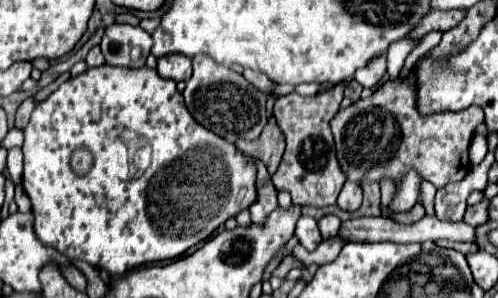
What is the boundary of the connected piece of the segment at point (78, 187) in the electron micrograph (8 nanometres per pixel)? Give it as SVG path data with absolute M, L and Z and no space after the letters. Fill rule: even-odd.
M102 64L102 66L98 66L98 68L88 68L88 70L86 70L86 72L82 72L82 74L80 74L80 76L76 76L76 78L70 78L70 80L68 80L68 82L64 82L64 84L62 84L62 86L60 86L60 88L58 88L58 90L56 90L56 92L52 92L52 94L50 94L50 96L48 96L48 98L46 98L46 100L44 100L44 102L40 102L40 104L38 104L38 106L36 106L36 108L34 108L34 112L32 112L32 118L30 118L30 122L28 122L28 126L26 126L26 130L24 130L24 146L22 146L22 152L24 152L24 180L22 180L22 186L24 186L24 190L26 190L26 194L28 194L28 198L30 198L30 202L32 202L32 214L34 214L34 230L36 230L36 234L38 234L38 238L40 238L40 240L42 240L42 242L44 242L44 244L50 244L50 246L52 246L52 248L56 248L56 250L58 250L58 252L62 252L62 254L64 254L64 256L66 256L66 258L70 258L70 260L84 260L84 262L88 262L88 264L92 264L92 266L96 266L96 268L102 268L102 270L106 270L106 272L108 272L108 274L110 274L110 276L124 276L124 274L126 274L126 272L130 272L130 270L132 270L132 268L138 268L138 266L142 266L142 264L150 264L150 262L160 262L160 260L168 260L168 258L176 258L176 256L180 256L180 254L184 254L184 252L186 252L186 250L190 250L190 248L192 248L192 246L196 246L196 244L198 244L198 242L202 242L202 240L206 240L206 238L208 238L208 236L210 236L210 234L212 234L212 232L214 232L214 230L216 230L216 228L220 228L220 226L224 226L224 222L226 222L226 220L228 220L228 218L236 218L236 216L238 216L238 214L240 214L240 212L242 212L242 210L246 210L246 208L250 208L250 206L252 206L252 204L254 204L254 200L256 200L256 164L252 164L252 162L250 162L250 160L248 160L248 158L246 158L246 156L244 156L244 154L242 154L242 152L238 152L238 150L236 150L236 146L234 146L234 144L230 144L230 142L226 142L226 140L222 140L222 138L220 138L220 136L216 136L216 134L214 134L214 132L210 132L210 130L206 130L206 128L202 128L202 126L200 126L200 124L198 124L198 122L196 122L196 120L194 120L194 118L192 118L192 116L190 116L190 112L188 112L188 108L186 108L186 104L184 104L184 98L182 98L182 94L180 94L180 92L178 92L178 90L176 90L176 82L174 82L174 80L164 80L164 78L160 78L160 76L158 76L158 72L156 72L156 70L152 70L152 68L146 68L146 66L142 66L142 68L118 68L118 66L108 66L108 64ZM134 136L140 136L140 138L142 138L142 140L144 140L144 144L142 144L142 146L140 146L140 148L136 148L136 151L137 151L137 150L140 150L140 149L142 149L142 147L143 147L143 146L152 146L152 164L150 164L150 168L148 168L148 170L146 170L146 172L144 172L144 174L142 174L142 176L140 176L140 174L141 174L141 173L140 173L140 172L139 172L139 171L138 171L138 169L137 169L137 168L136 168L136 167L135 167L135 166L134 166L134 156L135 156L135 154L136 154L136 152L134 152L134 154L130 154L130 148L128 148L128 144L126 144L126 140L134 140ZM80 146L82 146L82 148L88 148L88 150L90 150L90 152L92 152L92 154L94 154L94 166L92 166L92 170L90 170L90 172L88 172L88 174L86 174L86 176L76 176L76 174L74 174L74 172L72 172L72 170L70 170L70 154L72 154L72 150L74 150L74 148L80 148Z

